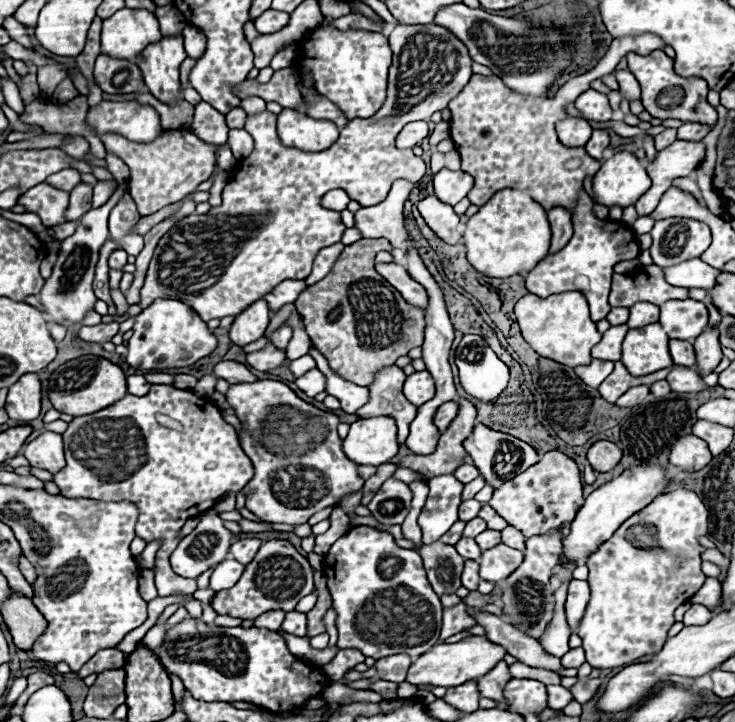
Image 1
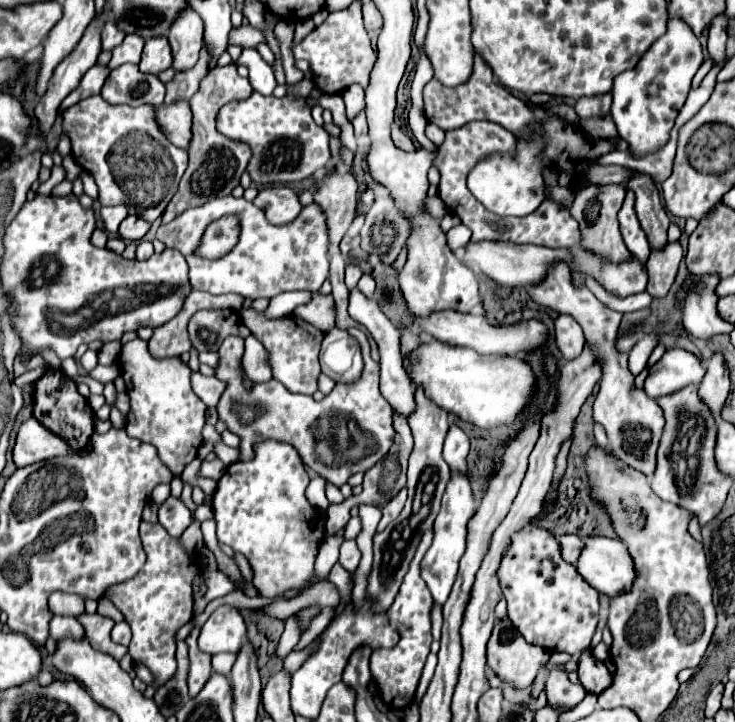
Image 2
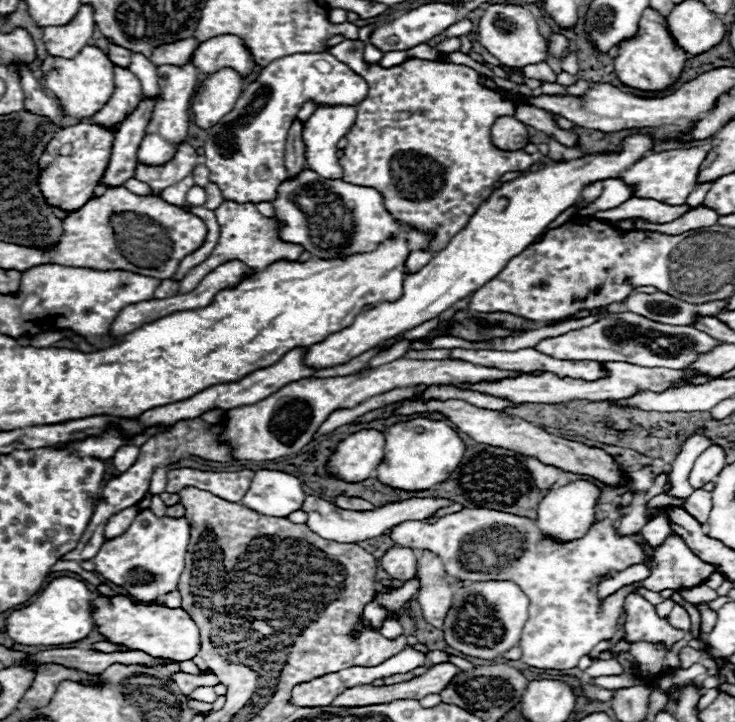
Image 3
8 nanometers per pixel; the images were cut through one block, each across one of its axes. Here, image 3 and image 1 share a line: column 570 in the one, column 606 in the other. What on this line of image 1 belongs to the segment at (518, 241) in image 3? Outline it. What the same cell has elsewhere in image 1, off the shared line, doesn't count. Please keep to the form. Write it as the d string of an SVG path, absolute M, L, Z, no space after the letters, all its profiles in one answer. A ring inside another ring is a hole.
M618 152L612 158L602 162L602 168L594 176L594 194L596 202L604 206L630 206L634 204L646 190L650 188L650 178L646 174L646 168L640 164L640 160L630 152Z

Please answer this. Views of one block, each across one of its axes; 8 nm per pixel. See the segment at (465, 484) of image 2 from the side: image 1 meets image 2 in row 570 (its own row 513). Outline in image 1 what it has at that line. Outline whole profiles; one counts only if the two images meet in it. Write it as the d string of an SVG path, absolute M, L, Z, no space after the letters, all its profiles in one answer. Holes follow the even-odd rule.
M454 474L430 478L428 486L430 496L420 514L422 544L436 542L458 520L456 508L462 502L462 484L454 478Z

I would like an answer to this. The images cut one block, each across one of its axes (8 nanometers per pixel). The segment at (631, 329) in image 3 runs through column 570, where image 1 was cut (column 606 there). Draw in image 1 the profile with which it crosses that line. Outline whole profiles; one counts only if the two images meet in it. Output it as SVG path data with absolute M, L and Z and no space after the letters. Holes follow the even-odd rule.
M626 324L612 326L610 330L606 330L602 334L602 340L592 348L592 358L618 362L620 360L620 344L622 344L626 332L628 332L628 326Z

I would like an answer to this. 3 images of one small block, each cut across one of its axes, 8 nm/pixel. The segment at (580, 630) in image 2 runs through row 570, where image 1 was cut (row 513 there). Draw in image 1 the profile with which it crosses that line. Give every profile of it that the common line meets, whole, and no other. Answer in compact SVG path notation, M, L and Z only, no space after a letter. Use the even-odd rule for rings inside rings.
M552 450L546 452L540 462L530 466L526 472L514 476L502 488L494 490L492 500L488 502L510 526L518 528L526 538L550 534L560 528L568 528L578 510L582 508L582 482L580 482L580 470L572 458L566 454Z

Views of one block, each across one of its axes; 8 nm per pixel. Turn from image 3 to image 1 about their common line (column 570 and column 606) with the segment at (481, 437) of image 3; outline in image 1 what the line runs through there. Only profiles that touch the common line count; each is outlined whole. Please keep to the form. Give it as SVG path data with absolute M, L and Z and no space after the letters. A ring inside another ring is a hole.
M600 440L588 450L588 460L596 472L610 472L620 462L620 456L622 450L608 440Z

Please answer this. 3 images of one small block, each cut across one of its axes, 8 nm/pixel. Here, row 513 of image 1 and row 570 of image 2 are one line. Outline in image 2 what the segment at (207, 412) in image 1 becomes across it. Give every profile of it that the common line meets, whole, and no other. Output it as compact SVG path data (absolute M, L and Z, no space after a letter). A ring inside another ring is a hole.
M140 522L140 538L148 556L144 570L118 586L110 586L104 598L112 600L132 628L128 654L134 662L148 666L156 676L156 686L160 686L176 674L176 632L194 616L192 584L200 574L200 560L182 546L180 538L170 538L160 524Z

